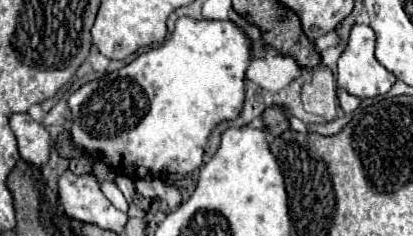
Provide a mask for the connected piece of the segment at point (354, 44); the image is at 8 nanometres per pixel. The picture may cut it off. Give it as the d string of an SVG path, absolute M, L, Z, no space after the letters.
M354 25L350 29L350 37L348 37L348 45L342 51L340 59L338 59L338 87L360 97L378 97L378 95L386 95L390 91L390 87L394 85L396 77L378 63L378 59L374 57L374 31L370 29L370 25Z

